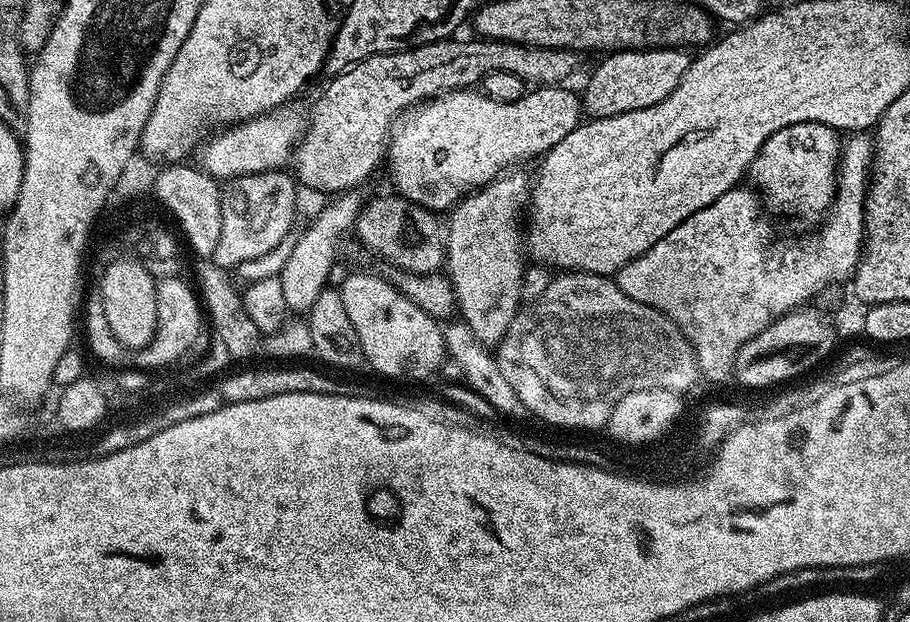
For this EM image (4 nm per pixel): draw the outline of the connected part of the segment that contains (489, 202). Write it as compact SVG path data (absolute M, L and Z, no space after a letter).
M520 170L505 171L484 187L468 193L447 217L446 272L452 281L452 289L456 291L458 312L464 315L461 316L463 323L468 324L476 337L489 346L499 345L522 307L520 291L526 269L526 209L530 204L530 176L516 171Z

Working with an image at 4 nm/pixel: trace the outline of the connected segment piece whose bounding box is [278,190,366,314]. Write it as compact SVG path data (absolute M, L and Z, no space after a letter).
M349 190L333 195L329 199L332 201L321 210L320 216L313 218L312 225L300 237L297 235L291 241L292 249L289 250L284 265L278 271L282 296L289 313L306 314L314 306L318 294L322 294L322 290L329 287L330 266L338 263L336 251L340 248L340 239L355 229L356 219L366 203L366 196L362 193L360 190Z

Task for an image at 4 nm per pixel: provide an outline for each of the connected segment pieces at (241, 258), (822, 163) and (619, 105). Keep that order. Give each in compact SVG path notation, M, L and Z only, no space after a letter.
M284 170L246 174L227 181L220 193L222 234L218 234L218 246L210 257L212 263L235 270L239 264L270 255L284 239L287 241L296 220L296 188L297 181Z
M798 122L766 138L762 150L758 150L754 162L748 167L747 175L750 180L752 176L751 187L759 193L769 209L777 208L782 215L797 216L800 220L819 221L831 208L836 197L836 174L840 170L841 155L842 136L837 129L818 122Z
M633 48L631 50L613 50L603 57L604 60L592 72L588 85L582 91L582 108L589 117L606 118L614 114L630 114L630 110L646 110L646 106L654 106L662 102L682 82L682 78L692 65L693 57L687 56L684 48Z

